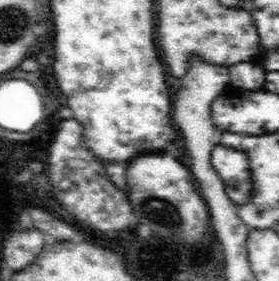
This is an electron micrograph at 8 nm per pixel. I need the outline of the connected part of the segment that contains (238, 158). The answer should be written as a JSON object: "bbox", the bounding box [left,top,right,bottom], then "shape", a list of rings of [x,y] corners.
{"bbox":[210,145,252,205],"shape":[[[218,145],[212,149],[210,159],[212,159],[212,167],[222,179],[226,195],[236,205],[250,201],[248,193],[252,193],[252,183],[250,183],[248,157],[244,155],[244,152]]]}

